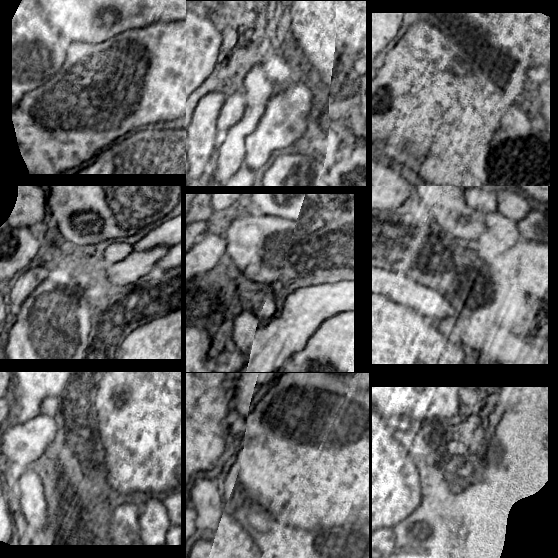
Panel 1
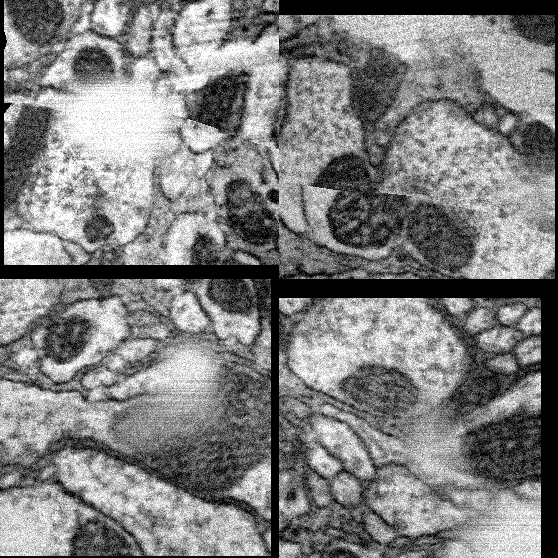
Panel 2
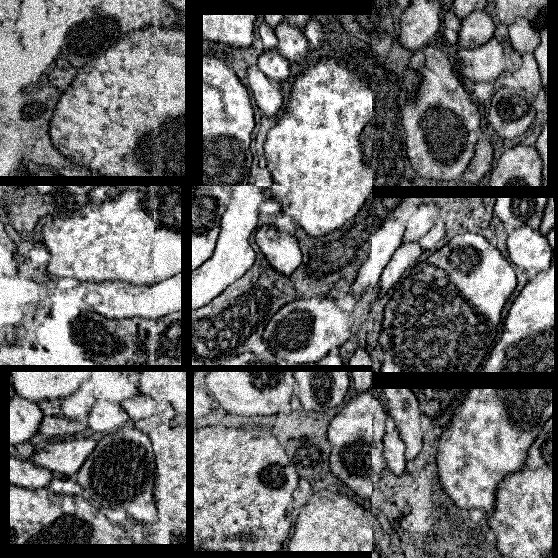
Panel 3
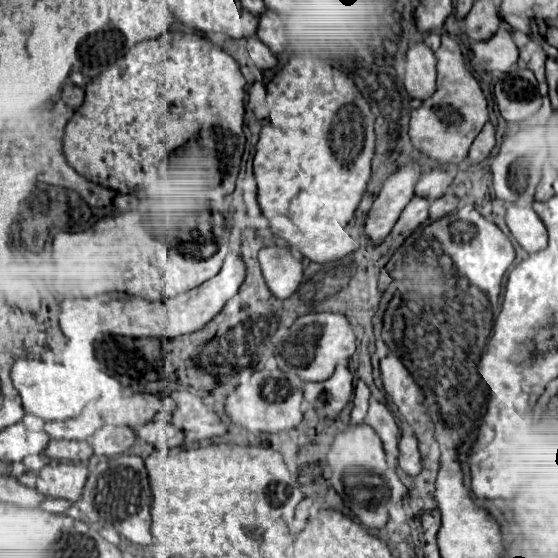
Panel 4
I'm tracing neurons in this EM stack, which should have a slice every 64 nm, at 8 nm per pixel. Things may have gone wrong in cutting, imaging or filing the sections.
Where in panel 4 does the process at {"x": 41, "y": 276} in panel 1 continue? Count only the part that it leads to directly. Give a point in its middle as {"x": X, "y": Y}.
{"x": 481, "y": 149}

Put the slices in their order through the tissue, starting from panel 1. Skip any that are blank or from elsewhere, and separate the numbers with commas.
1, 3, 4, 2

